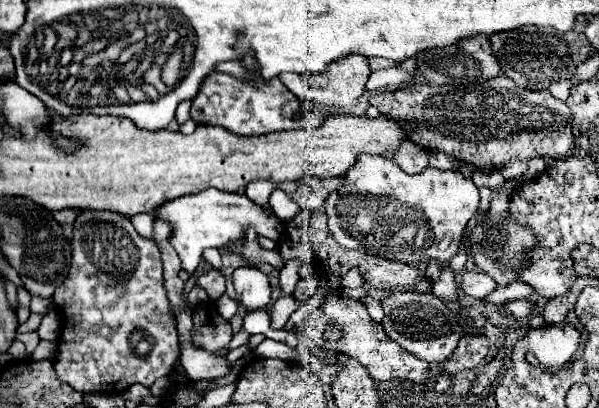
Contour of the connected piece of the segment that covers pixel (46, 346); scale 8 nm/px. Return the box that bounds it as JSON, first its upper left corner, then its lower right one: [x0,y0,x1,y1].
[33,340,55,360]

